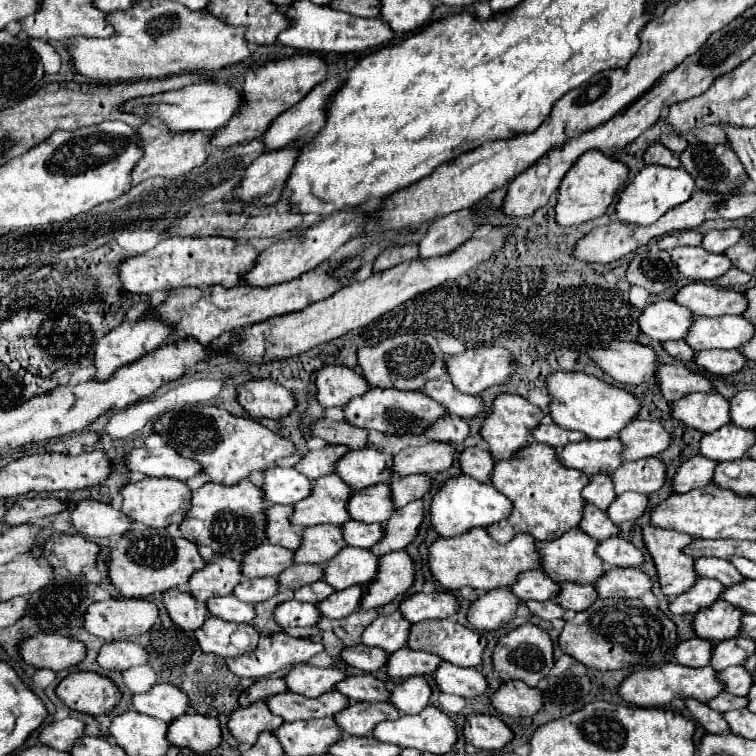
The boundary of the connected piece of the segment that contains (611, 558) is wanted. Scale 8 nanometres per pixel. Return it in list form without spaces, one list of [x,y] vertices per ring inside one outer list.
[[[621,537],[599,541],[595,553],[605,563],[605,567],[639,567],[643,561],[643,553]]]

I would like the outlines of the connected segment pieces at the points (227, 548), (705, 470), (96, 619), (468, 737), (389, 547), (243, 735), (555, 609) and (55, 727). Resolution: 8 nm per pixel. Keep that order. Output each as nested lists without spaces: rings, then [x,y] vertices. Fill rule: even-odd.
[[[247,479],[235,485],[205,483],[203,487],[193,491],[189,511],[181,523],[181,533],[185,539],[197,545],[207,545],[215,553],[233,557],[237,561],[247,551],[251,551],[251,547],[257,547],[259,543],[265,541],[263,539],[263,507],[265,507],[263,493],[259,491],[257,485],[253,485]],[[191,519],[201,523],[201,529],[197,529],[197,535],[191,535],[191,529],[187,527]]]
[[[695,455],[693,459],[685,461],[673,475],[673,493],[687,493],[691,489],[709,485],[715,467],[717,463],[711,463],[711,459],[705,459],[703,455]]]
[[[115,597],[91,603],[83,617],[83,627],[105,641],[133,639],[149,631],[157,615],[157,607],[145,599]]]
[[[477,713],[467,717],[463,727],[463,737],[467,745],[473,745],[477,749],[499,751],[513,739],[513,733],[499,717]]]
[[[413,501],[407,507],[395,511],[385,523],[383,523],[383,539],[371,547],[373,555],[383,555],[389,551],[405,549],[413,537],[417,535],[417,527],[423,519],[423,501]]]
[[[255,701],[251,707],[235,709],[227,719],[227,729],[241,745],[249,747],[261,731],[273,731],[281,723],[283,721],[273,715],[263,701]]]
[[[553,599],[543,601],[543,603],[539,603],[539,601],[527,601],[527,607],[529,607],[529,611],[533,615],[537,615],[541,619],[547,619],[547,621],[551,621],[555,617],[563,617],[563,613],[565,613],[565,609],[559,607]]]
[[[61,719],[61,721],[53,721],[47,727],[41,729],[39,733],[39,741],[43,745],[49,745],[57,751],[69,751],[71,745],[83,737],[83,721],[79,719]]]

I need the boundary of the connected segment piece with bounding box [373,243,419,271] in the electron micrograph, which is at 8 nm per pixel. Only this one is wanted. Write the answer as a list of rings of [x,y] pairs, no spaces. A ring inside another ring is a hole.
[[[409,243],[409,245],[391,245],[387,247],[379,257],[377,261],[373,263],[373,271],[383,271],[387,267],[393,267],[397,263],[403,263],[403,261],[411,261],[417,257],[417,243]]]

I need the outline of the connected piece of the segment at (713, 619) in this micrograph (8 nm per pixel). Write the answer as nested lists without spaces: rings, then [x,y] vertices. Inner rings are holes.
[[[717,599],[711,607],[701,609],[693,619],[693,631],[697,637],[719,643],[723,639],[735,637],[739,633],[741,623],[741,611],[735,611],[729,603],[723,603]]]

